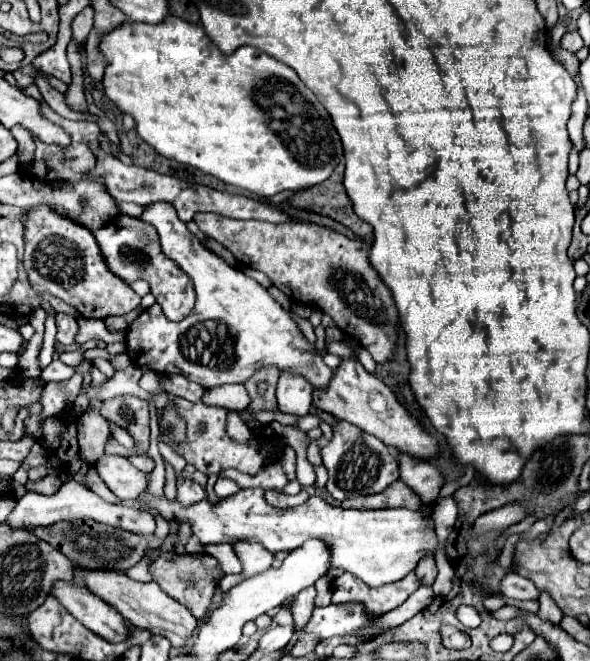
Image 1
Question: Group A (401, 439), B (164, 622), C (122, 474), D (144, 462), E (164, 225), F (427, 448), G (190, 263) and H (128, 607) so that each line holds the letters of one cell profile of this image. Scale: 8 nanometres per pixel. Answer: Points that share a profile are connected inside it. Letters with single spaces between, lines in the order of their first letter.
A F
B H
C
D
E G

